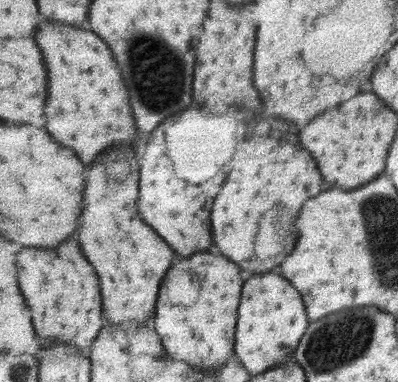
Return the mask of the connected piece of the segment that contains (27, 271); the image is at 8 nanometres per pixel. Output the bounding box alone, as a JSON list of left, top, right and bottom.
[20,239,106,357]

